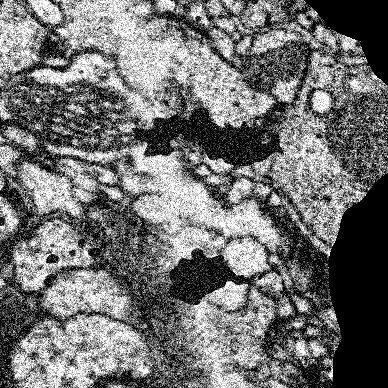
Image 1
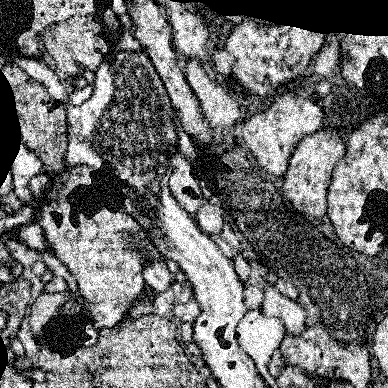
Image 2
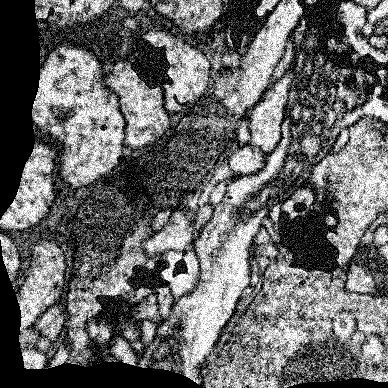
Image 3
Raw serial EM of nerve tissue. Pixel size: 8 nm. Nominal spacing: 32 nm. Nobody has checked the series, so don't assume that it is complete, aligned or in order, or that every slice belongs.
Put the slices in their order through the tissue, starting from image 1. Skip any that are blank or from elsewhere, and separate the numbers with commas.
1, 2, 3

